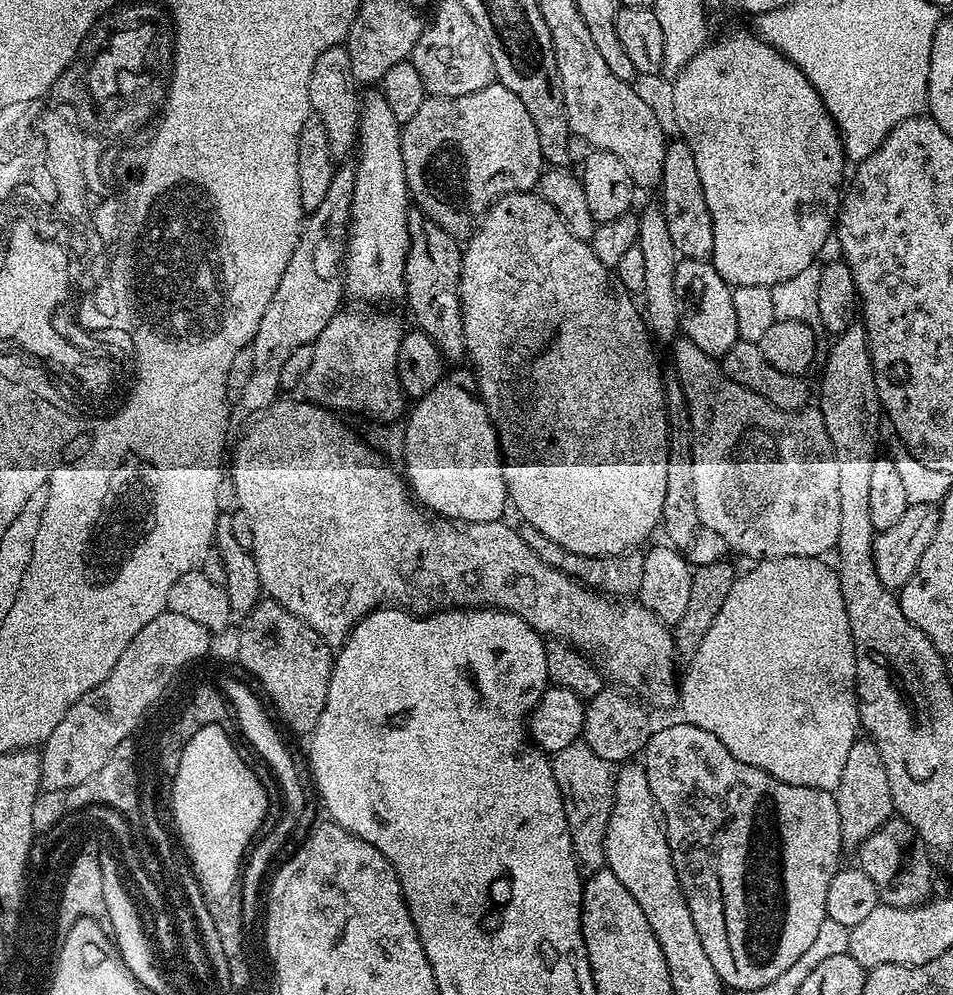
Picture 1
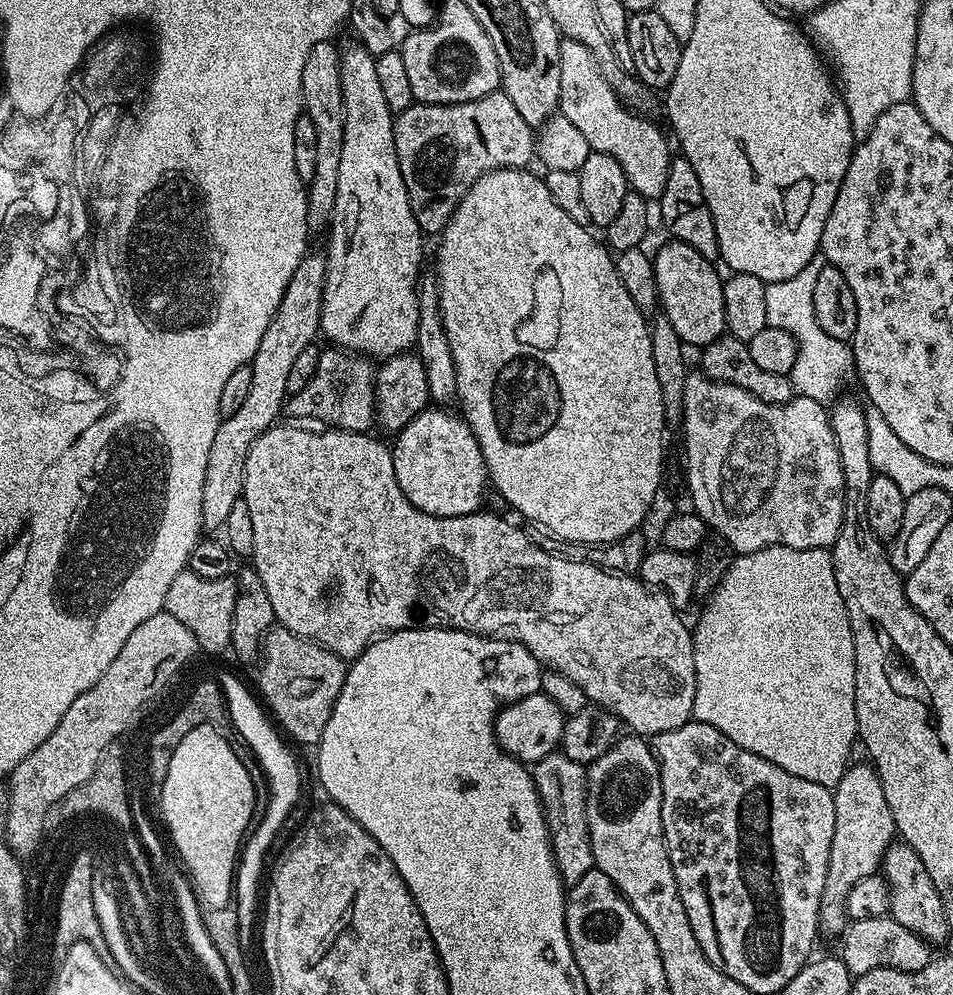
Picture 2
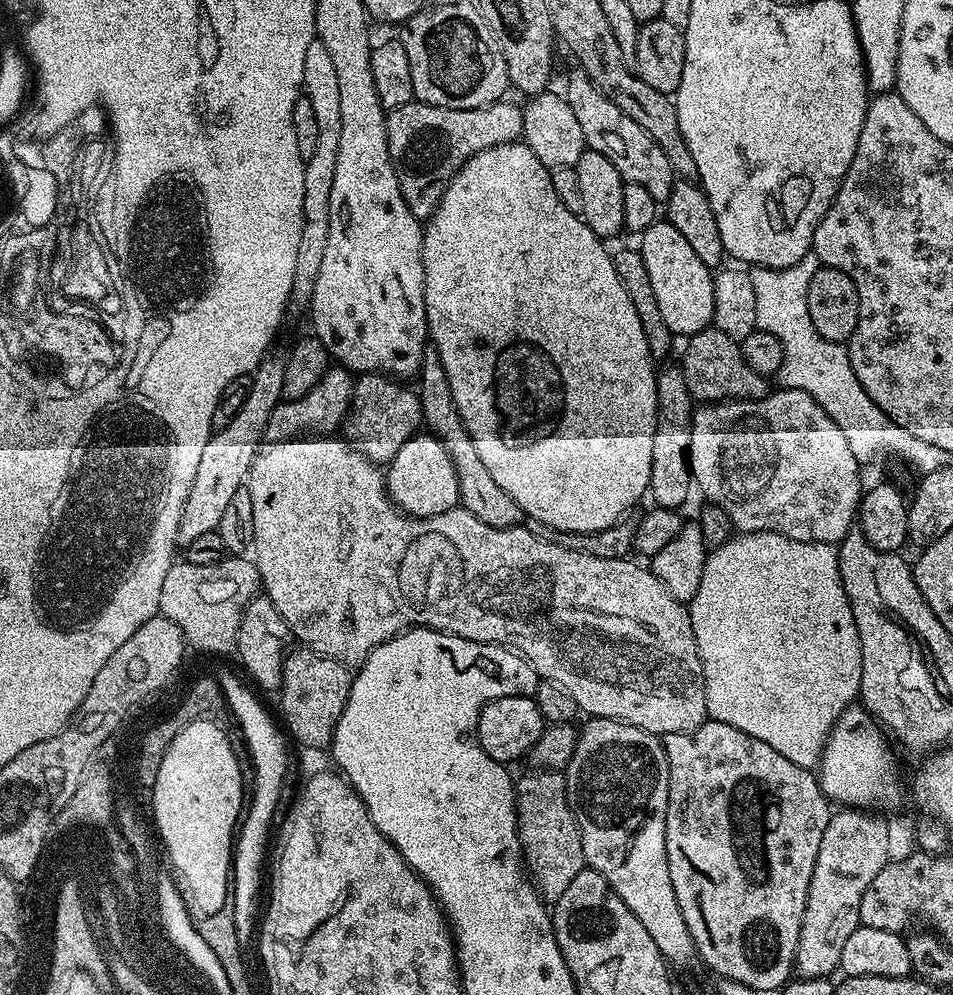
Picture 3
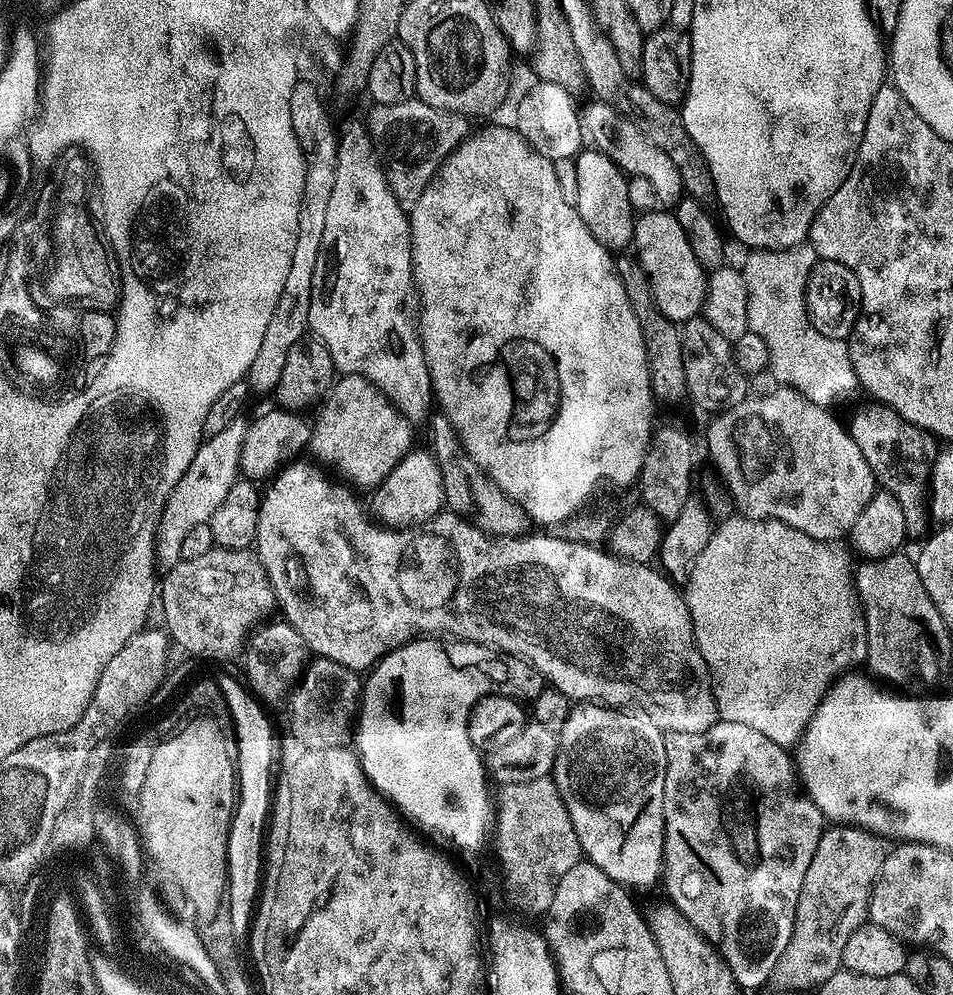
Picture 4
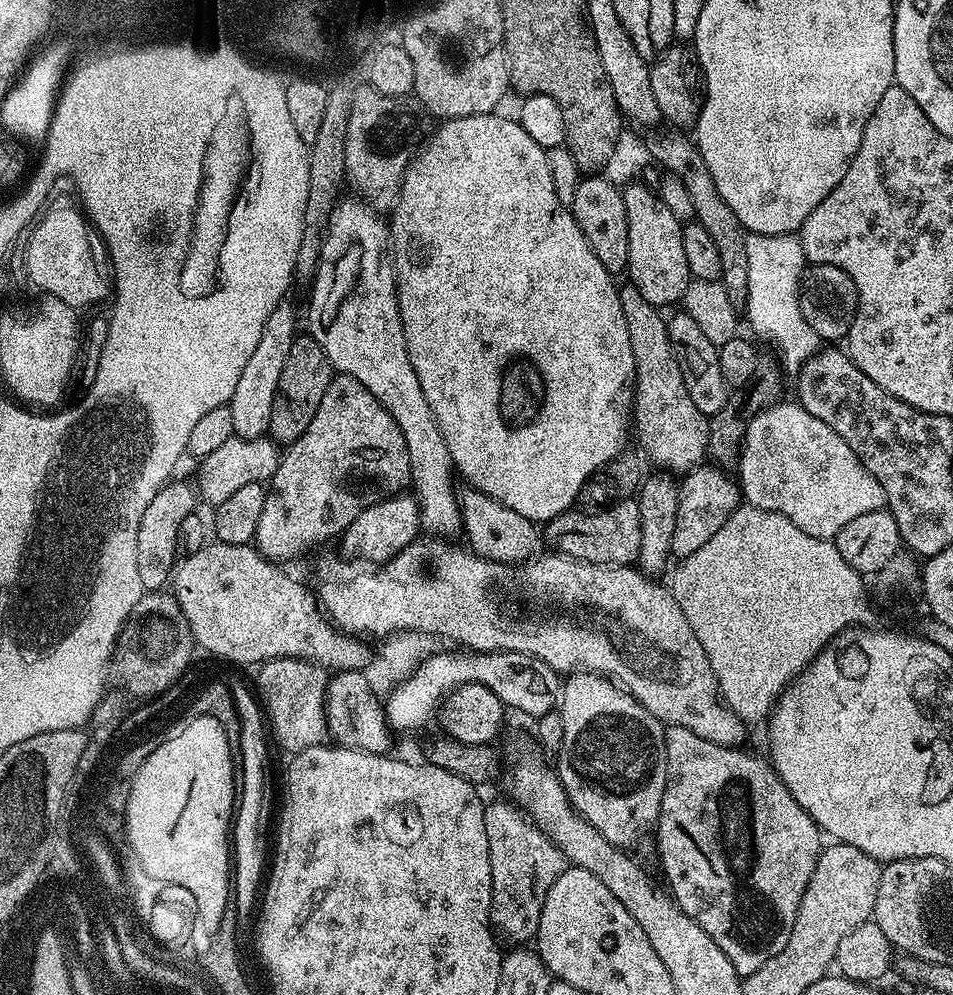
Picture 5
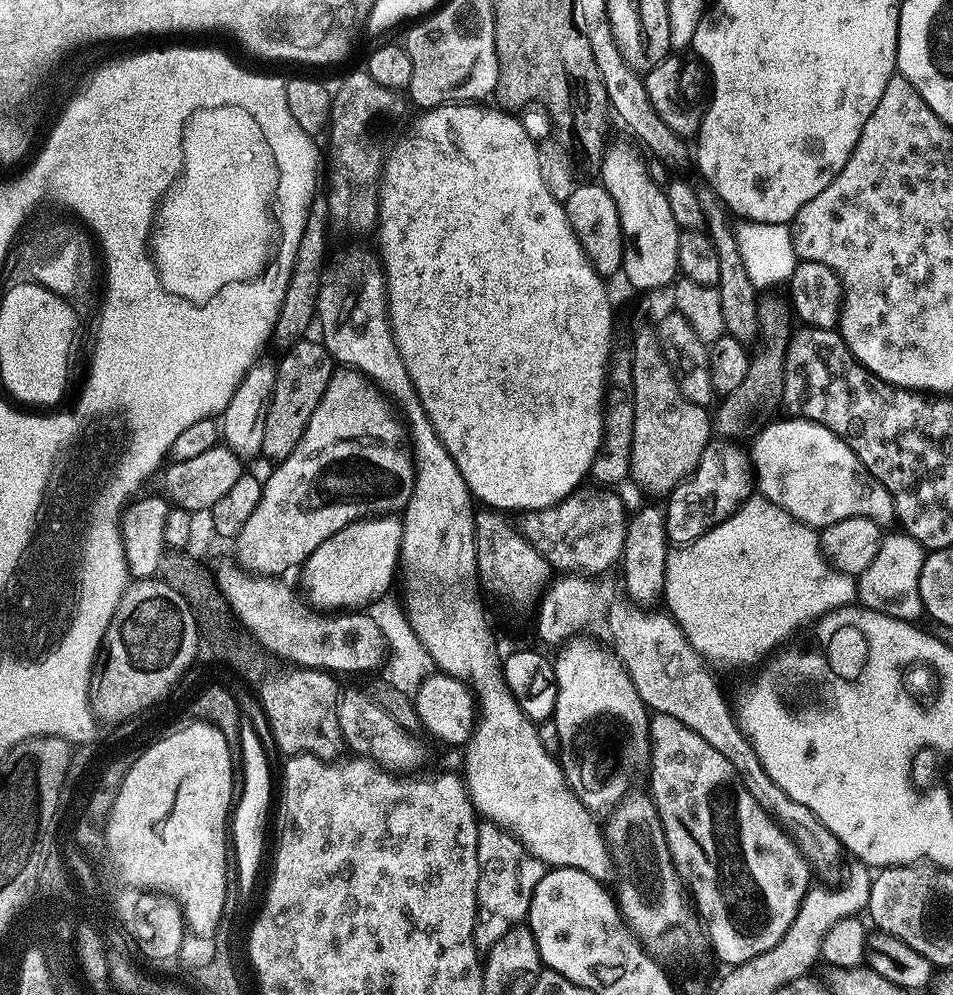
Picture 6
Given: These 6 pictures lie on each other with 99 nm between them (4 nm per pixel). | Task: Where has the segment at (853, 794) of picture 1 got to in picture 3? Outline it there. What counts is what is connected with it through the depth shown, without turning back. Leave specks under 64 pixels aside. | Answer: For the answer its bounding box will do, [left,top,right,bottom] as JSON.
[795,807,892,979]

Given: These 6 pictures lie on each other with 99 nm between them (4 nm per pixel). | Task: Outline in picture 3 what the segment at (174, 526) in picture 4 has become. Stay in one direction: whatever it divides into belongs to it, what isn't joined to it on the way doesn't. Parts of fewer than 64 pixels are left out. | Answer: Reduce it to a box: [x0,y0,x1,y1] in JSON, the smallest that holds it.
[176,355,285,544]

